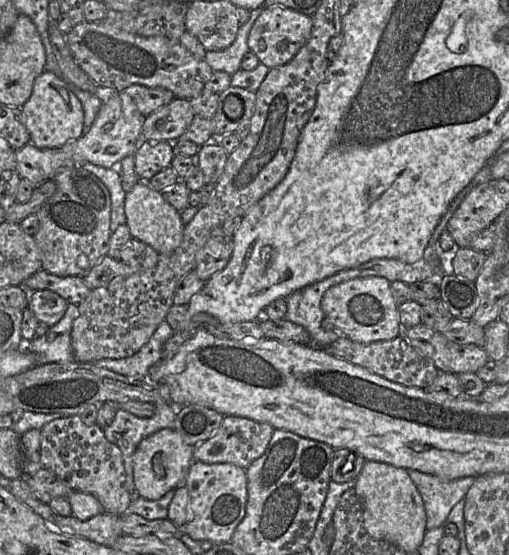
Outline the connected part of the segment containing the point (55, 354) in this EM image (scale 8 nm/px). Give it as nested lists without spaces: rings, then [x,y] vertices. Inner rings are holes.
[[[69,303],[62,319],[49,327],[43,336],[33,339],[22,338],[20,350],[33,353],[36,356],[37,365],[56,362],[77,362],[74,359],[71,348],[71,332],[73,322],[78,314],[78,306]]]

